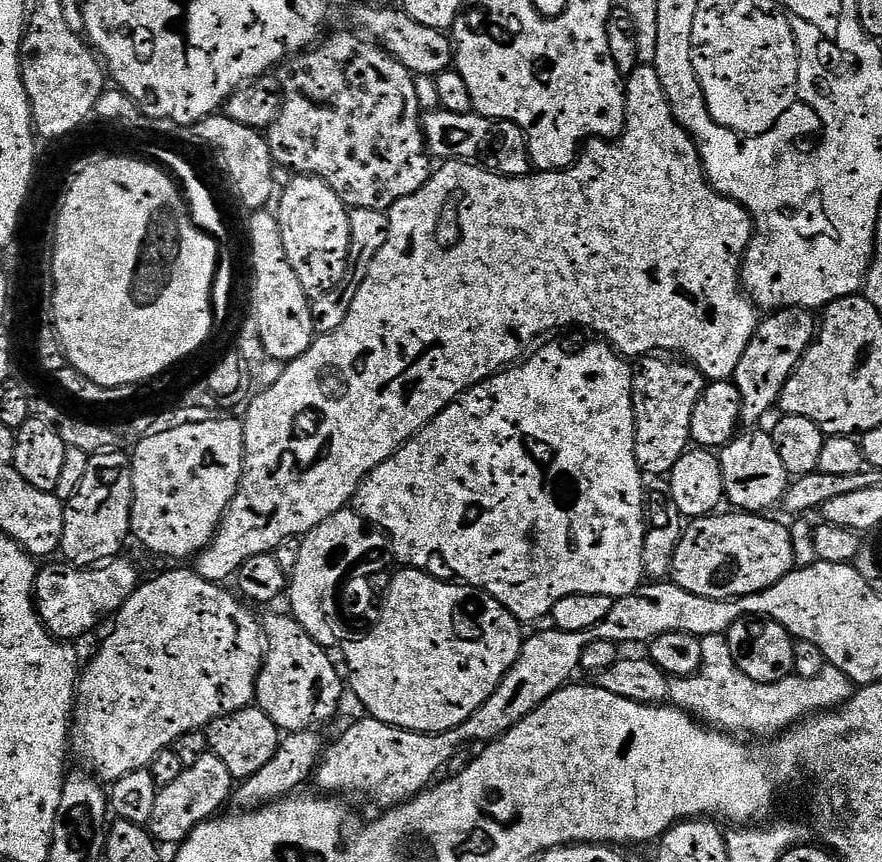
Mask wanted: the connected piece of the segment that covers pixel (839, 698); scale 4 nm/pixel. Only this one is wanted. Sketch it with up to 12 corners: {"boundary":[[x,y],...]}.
{"boundary":[[727,635],[701,639],[679,681],[689,716],[745,737],[839,709],[852,679],[830,663],[773,684],[738,670]]}

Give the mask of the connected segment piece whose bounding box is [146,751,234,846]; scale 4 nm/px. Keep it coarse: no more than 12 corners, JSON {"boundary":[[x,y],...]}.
{"boundary":[[207,751],[160,788],[146,825],[179,846],[229,803],[234,777]]}

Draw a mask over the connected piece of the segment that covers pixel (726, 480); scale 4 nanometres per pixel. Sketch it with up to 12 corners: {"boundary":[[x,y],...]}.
{"boundary":[[771,431],[718,452],[733,509],[764,514],[790,477]]}

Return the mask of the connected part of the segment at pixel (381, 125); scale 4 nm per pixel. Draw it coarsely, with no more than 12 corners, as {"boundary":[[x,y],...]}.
{"boundary":[[352,32],[278,68],[272,163],[387,212],[434,171],[416,77]]}

